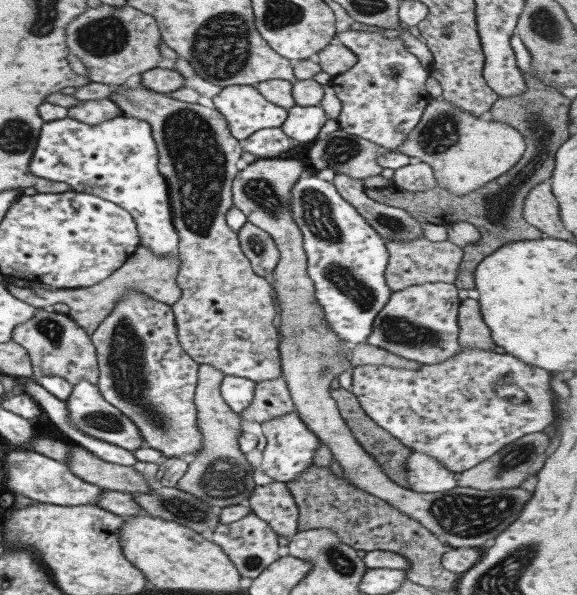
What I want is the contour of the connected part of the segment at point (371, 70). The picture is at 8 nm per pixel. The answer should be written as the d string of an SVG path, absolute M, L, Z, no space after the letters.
M394 28L375 32L349 29L336 34L340 43L357 57L352 68L334 76L330 83L342 103L337 117L340 130L395 151L406 141L430 103L431 95L425 86L430 72L424 70L420 60L408 51L399 31Z

